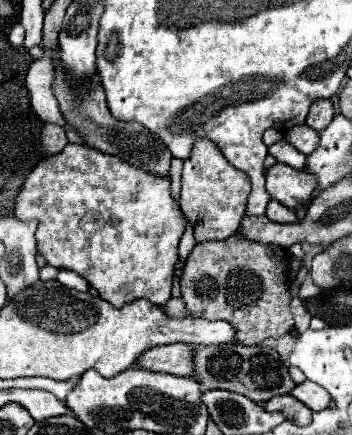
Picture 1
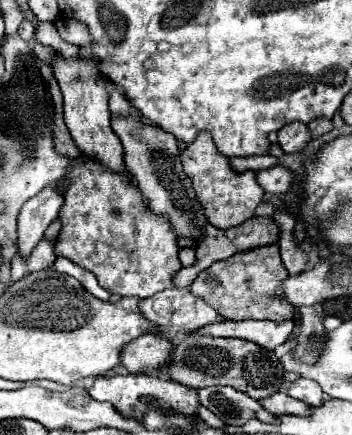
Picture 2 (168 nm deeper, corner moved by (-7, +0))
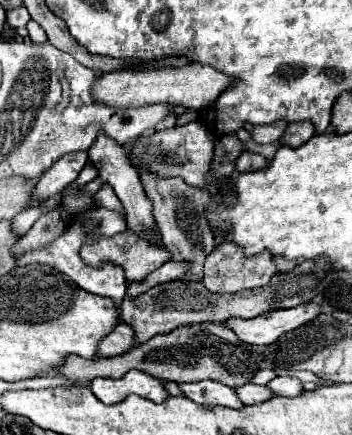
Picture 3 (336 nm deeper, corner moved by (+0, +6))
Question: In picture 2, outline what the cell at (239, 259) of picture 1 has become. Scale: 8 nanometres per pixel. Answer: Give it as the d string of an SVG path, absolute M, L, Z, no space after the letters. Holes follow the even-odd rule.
M278 244L254 248L248 252L238 252L230 260L214 262L208 270L200 272L200 276L190 286L190 292L208 300L216 312L224 312L226 320L292 320L294 308L288 308L284 300L276 300L274 292L280 288L282 280L288 276L280 260Z

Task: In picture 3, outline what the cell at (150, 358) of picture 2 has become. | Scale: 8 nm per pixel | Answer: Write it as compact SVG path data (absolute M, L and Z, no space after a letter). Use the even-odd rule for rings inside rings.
M119 322L111 334L107 334L99 344L99 356L121 356L135 346L133 330Z

